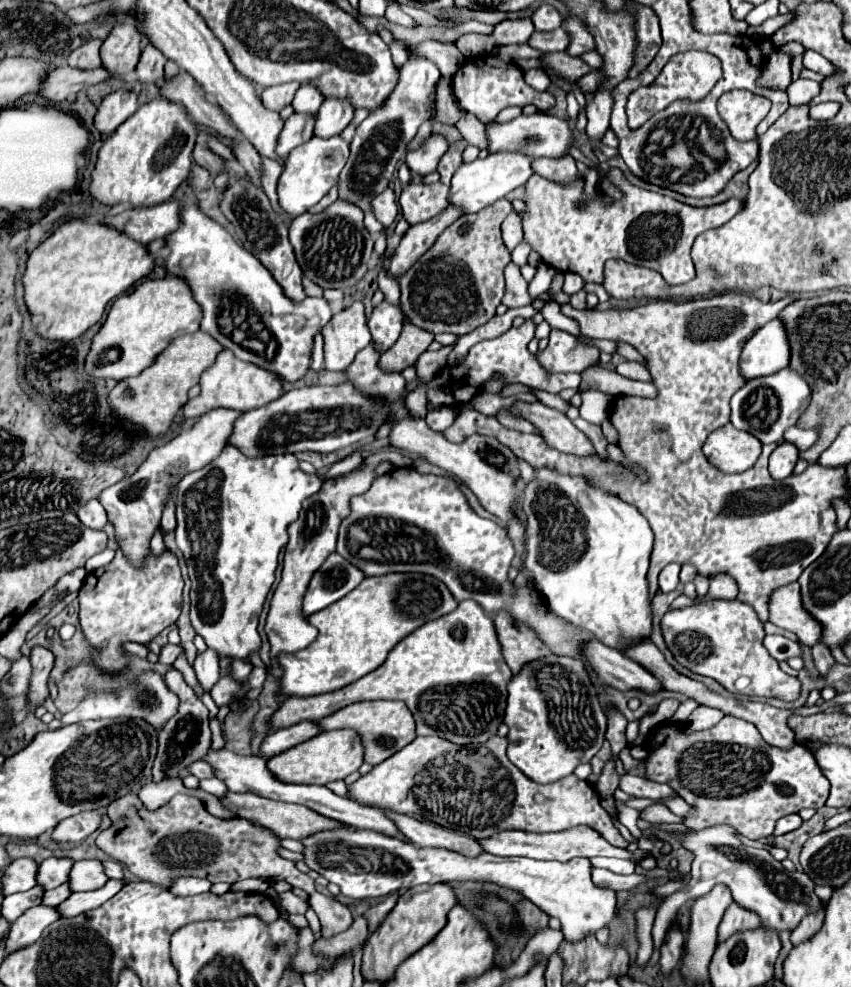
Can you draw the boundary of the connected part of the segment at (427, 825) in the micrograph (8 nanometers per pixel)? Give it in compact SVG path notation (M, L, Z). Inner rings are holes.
M383 810L383 814L395 822L397 830L407 836L411 842L415 842L417 846L437 846L437 848L447 848L459 854L467 854L467 856L477 856L481 854L481 846L475 838L449 830L449 828L441 828L438 824L433 824L425 819L411 818L405 814L395 814L391 810Z

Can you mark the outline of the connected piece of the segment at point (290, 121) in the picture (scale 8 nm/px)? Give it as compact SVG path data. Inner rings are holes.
M297 112L291 118L287 118L285 128L283 128L281 136L279 136L277 154L287 156L293 148L307 142L313 136L315 120L317 120L315 114L297 114Z

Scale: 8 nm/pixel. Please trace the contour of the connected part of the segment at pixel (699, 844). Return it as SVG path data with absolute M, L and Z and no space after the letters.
M715 824L705 830L689 830L683 834L675 834L685 850L695 854L691 864L691 878L685 888L677 890L669 898L665 898L659 906L655 924L653 924L653 944L655 948L661 946L667 928L675 922L677 910L689 900L705 896L713 890L715 884L725 884L731 890L733 900L759 914L761 924L773 930L787 930L791 932L805 914L811 910L823 908L823 902L813 892L813 880L805 872L787 872L781 862L777 862L767 850L745 846L733 826L729 824Z

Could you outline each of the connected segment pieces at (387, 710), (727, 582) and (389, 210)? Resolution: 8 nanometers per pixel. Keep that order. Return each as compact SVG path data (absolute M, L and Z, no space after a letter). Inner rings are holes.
M377 700L377 702L357 702L349 704L347 708L341 708L339 712L323 718L321 722L323 730L335 730L335 728L353 728L359 732L363 746L365 746L365 762L371 766L381 764L401 748L405 748L409 742L415 740L415 720L409 712L409 708L399 700Z
M717 574L709 578L709 594L707 598L721 598L721 600L733 600L737 596L737 582L729 574Z
M387 188L385 192L381 192L375 200L373 200L373 212L377 214L377 220L385 228L389 228L395 222L397 216L397 204L395 204L395 194L391 188Z

